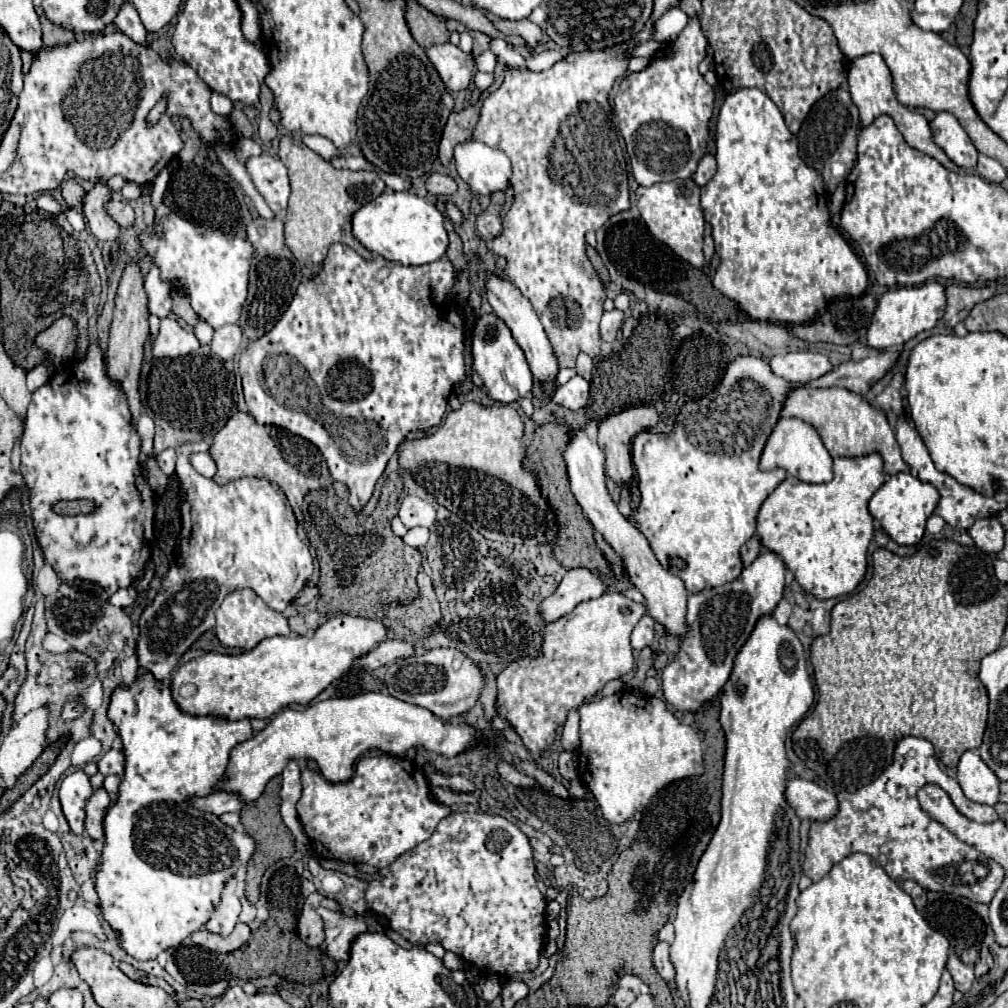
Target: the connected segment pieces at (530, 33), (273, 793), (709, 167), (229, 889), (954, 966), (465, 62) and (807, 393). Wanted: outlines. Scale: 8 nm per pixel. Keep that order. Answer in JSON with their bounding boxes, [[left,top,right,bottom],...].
[[493,20,543,50],[241,776,295,904],[693,154,715,186],[205,878,241,936],[947,956,975,994],[427,44,476,90],[783,388,909,474]]

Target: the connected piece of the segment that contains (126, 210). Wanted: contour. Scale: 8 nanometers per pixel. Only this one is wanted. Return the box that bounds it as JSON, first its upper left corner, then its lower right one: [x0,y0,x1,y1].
[105,200,135,226]

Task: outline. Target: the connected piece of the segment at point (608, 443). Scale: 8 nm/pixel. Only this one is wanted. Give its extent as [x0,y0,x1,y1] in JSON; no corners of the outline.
[599,406,659,486]

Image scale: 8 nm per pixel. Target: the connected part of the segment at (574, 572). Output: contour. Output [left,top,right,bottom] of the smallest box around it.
[541,568,607,622]

